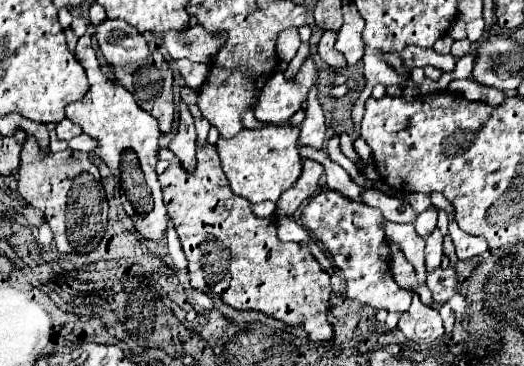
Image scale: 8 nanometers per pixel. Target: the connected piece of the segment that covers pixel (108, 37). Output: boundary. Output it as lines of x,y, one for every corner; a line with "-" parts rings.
105,18
101,24
95,26
95,36
105,60
113,66
123,66
149,56
145,36
119,18

